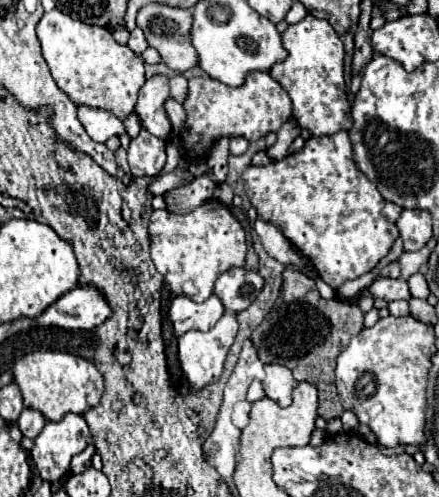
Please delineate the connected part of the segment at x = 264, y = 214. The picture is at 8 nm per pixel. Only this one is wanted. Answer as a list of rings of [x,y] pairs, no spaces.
[[[339,131],[329,137],[309,137],[301,151],[265,167],[249,165],[245,171],[245,193],[251,205],[257,209],[257,215],[275,225],[299,249],[299,253],[313,263],[319,277],[333,289],[339,289],[347,279],[357,279],[371,271],[379,259],[389,253],[393,241],[399,237],[397,227],[383,219],[381,211],[385,199],[353,161],[353,149],[347,131]]]

